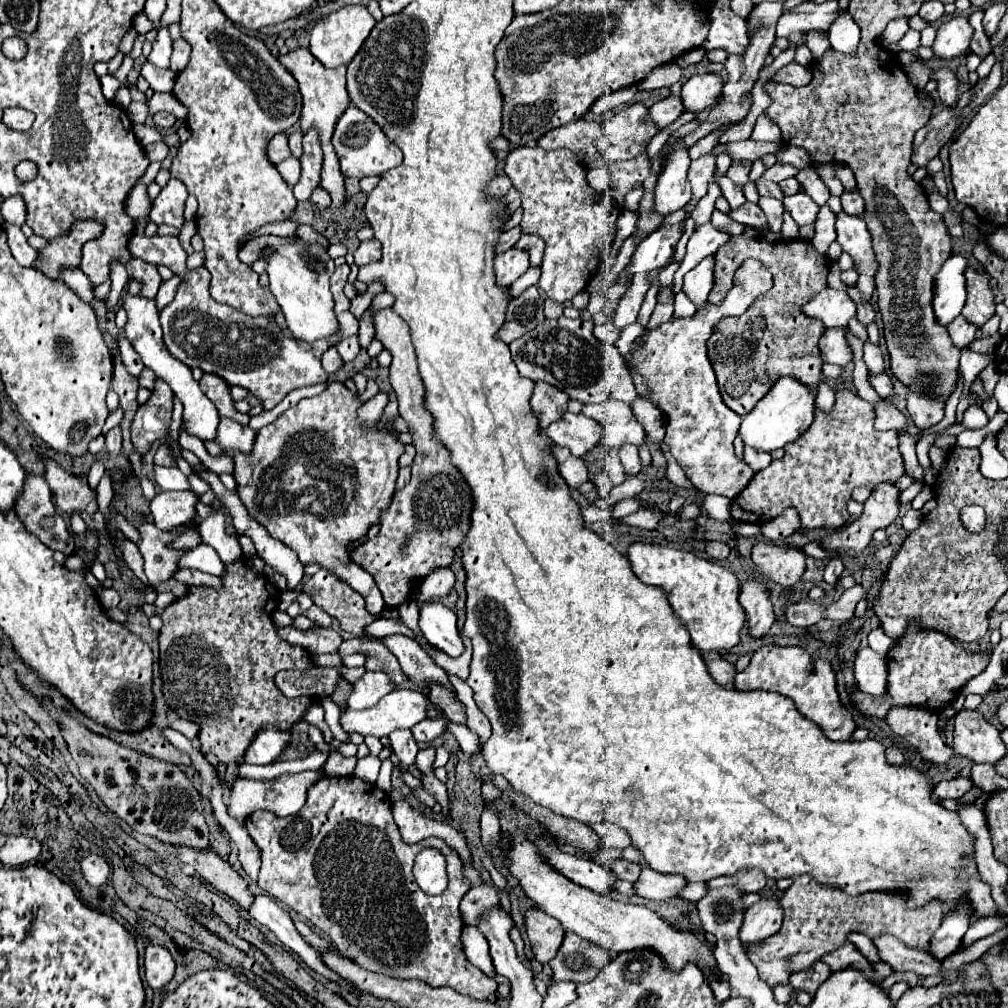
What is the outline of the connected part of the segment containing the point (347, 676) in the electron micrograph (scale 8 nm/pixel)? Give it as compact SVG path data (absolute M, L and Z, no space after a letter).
M340 665L337 668L341 672L342 677L350 683L355 682L358 678L360 678L360 676L364 675L364 672L366 672L363 666L356 668L348 668Z

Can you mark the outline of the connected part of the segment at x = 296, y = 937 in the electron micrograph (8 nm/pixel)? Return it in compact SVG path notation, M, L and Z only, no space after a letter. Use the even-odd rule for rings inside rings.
M256 896L254 904L250 908L250 916L256 918L260 924L264 924L268 930L272 930L276 934L276 938L302 962L306 964L310 970L314 970L316 974L324 976L326 980L338 984L342 990L354 994L356 998L362 996L362 990L358 990L350 980L344 980L340 974L332 972L322 958L300 938L300 934L296 932L290 916L268 896Z

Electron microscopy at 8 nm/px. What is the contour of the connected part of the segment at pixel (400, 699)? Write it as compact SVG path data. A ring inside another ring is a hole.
M396 688L392 690L388 696L384 696L376 706L366 708L366 710L352 710L346 708L340 716L340 726L346 734L358 732L362 736L388 736L390 732L398 730L398 728L412 728L414 724L418 724L420 720L426 718L426 706L432 706L432 702L418 690L408 690L408 688Z

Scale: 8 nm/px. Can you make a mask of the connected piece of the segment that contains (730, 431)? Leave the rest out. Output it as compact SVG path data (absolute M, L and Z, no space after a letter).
M748 259L736 271L733 287L727 293L722 306L706 304L706 308L696 312L696 316L692 316L692 318L672 318L670 322L662 324L660 328L648 332L644 344L634 344L632 362L636 366L636 372L640 372L646 378L648 386L652 388L652 394L648 398L656 400L656 406L666 416L666 438L664 438L664 442L670 446L674 458L678 460L678 464L686 472L688 480L704 494L722 494L722 496L734 500L746 488L750 478L754 476L752 468L748 468L746 462L742 462L734 452L732 442L734 442L734 438L738 434L742 418L722 402L714 370L712 370L710 360L706 356L706 340L712 336L712 328L716 326L716 322L720 318L724 318L724 316L740 316L744 310L748 310L748 306L760 294L768 292L770 288L772 288L772 275L767 268L758 260Z

